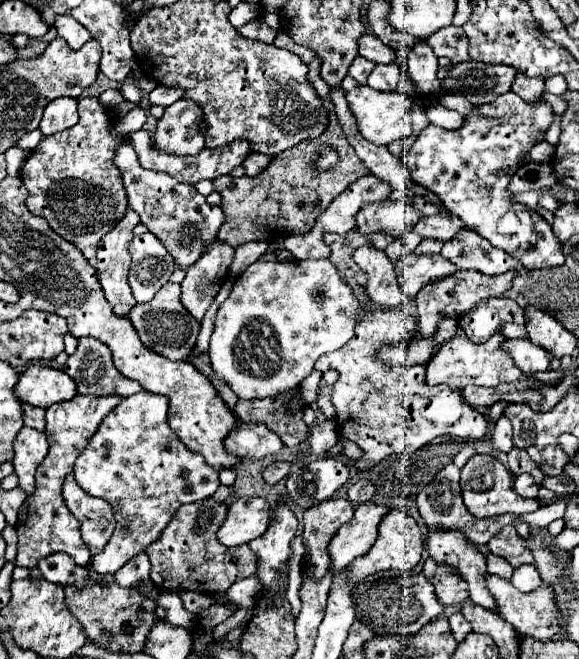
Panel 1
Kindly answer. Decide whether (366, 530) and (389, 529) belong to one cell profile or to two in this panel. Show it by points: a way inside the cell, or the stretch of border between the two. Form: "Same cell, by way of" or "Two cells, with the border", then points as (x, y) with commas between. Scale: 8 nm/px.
Two cells, with the border (348, 568), (356, 558), (365, 555), (375, 544), (379, 525), (383, 517), (386, 517), (390, 510)

